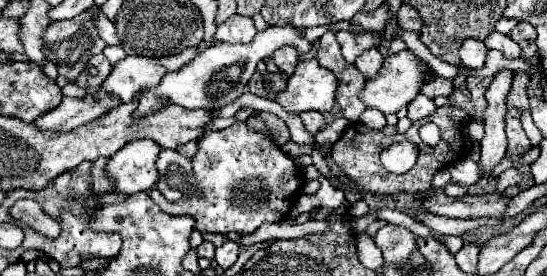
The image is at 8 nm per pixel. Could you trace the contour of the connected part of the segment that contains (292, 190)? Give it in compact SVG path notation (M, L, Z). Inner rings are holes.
M234 123L226 129L206 133L198 141L198 153L192 159L196 189L200 199L182 201L180 207L170 207L158 189L150 191L150 197L166 213L188 213L196 219L200 233L254 233L262 223L278 223L286 219L304 185L298 165L276 145L268 135L248 129L246 123ZM256 179L260 189L250 189L250 181Z

